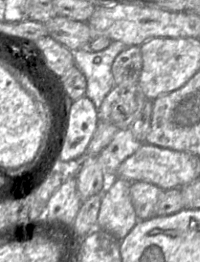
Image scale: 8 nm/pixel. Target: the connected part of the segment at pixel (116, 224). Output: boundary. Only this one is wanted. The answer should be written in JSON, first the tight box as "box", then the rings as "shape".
{"box":[97,177,139,240],"shape":[[[115,177],[104,194],[97,227],[122,240],[139,221],[130,197],[130,181]]]}

